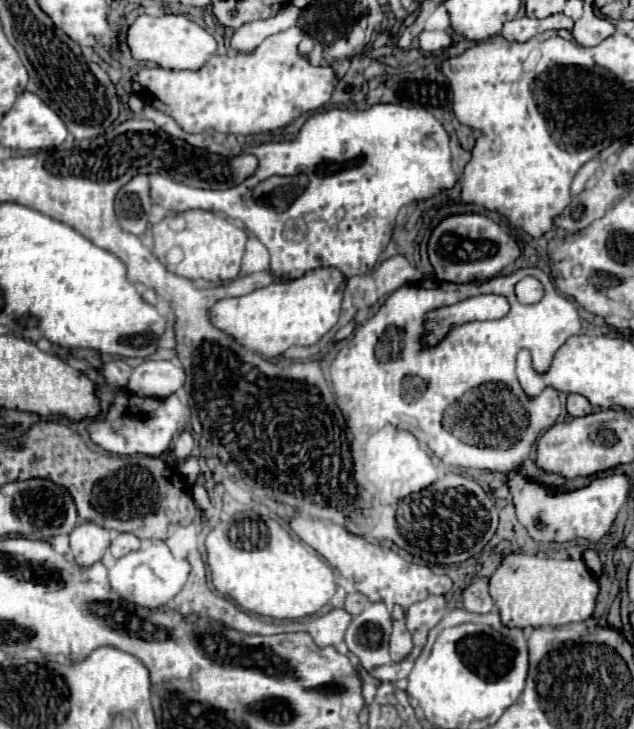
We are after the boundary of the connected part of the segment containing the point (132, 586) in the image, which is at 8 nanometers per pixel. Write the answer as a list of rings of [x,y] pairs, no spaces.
[[[156,542],[144,550],[130,552],[122,556],[116,566],[110,570],[110,586],[128,602],[144,608],[160,608],[168,604],[184,586],[190,574],[190,564],[186,560],[178,560],[170,554],[164,542]]]

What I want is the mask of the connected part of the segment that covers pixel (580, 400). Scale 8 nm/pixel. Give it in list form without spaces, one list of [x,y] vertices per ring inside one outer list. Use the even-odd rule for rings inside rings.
[[[570,394],[566,408],[568,408],[570,416],[586,416],[586,414],[592,412],[590,402],[584,396],[580,396],[580,394]]]

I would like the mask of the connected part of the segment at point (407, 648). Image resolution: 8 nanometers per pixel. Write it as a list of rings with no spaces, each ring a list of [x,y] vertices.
[[[404,620],[394,622],[394,632],[392,632],[392,642],[390,642],[390,656],[400,662],[402,658],[406,658],[412,652],[412,644],[408,640],[408,630],[404,626]]]

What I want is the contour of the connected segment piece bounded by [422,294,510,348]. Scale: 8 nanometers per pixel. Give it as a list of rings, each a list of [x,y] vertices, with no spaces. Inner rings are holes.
[[[482,294],[482,296],[466,298],[452,306],[434,308],[424,318],[422,344],[426,348],[436,348],[448,336],[452,326],[460,326],[476,320],[496,320],[502,318],[508,310],[510,310],[508,300],[496,294]]]

